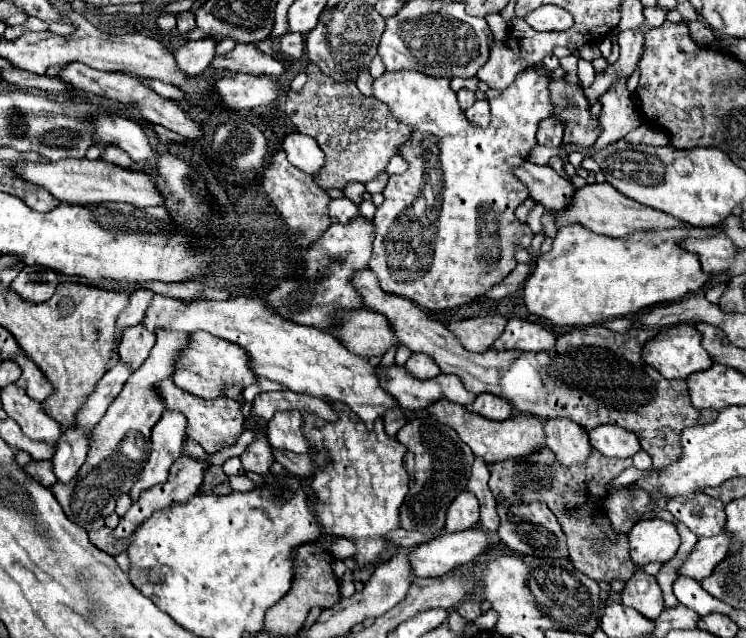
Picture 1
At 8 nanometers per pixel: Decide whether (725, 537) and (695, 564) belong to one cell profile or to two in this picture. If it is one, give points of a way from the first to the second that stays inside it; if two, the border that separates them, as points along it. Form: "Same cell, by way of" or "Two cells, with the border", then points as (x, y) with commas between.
Same cell, by way of (710, 546)

